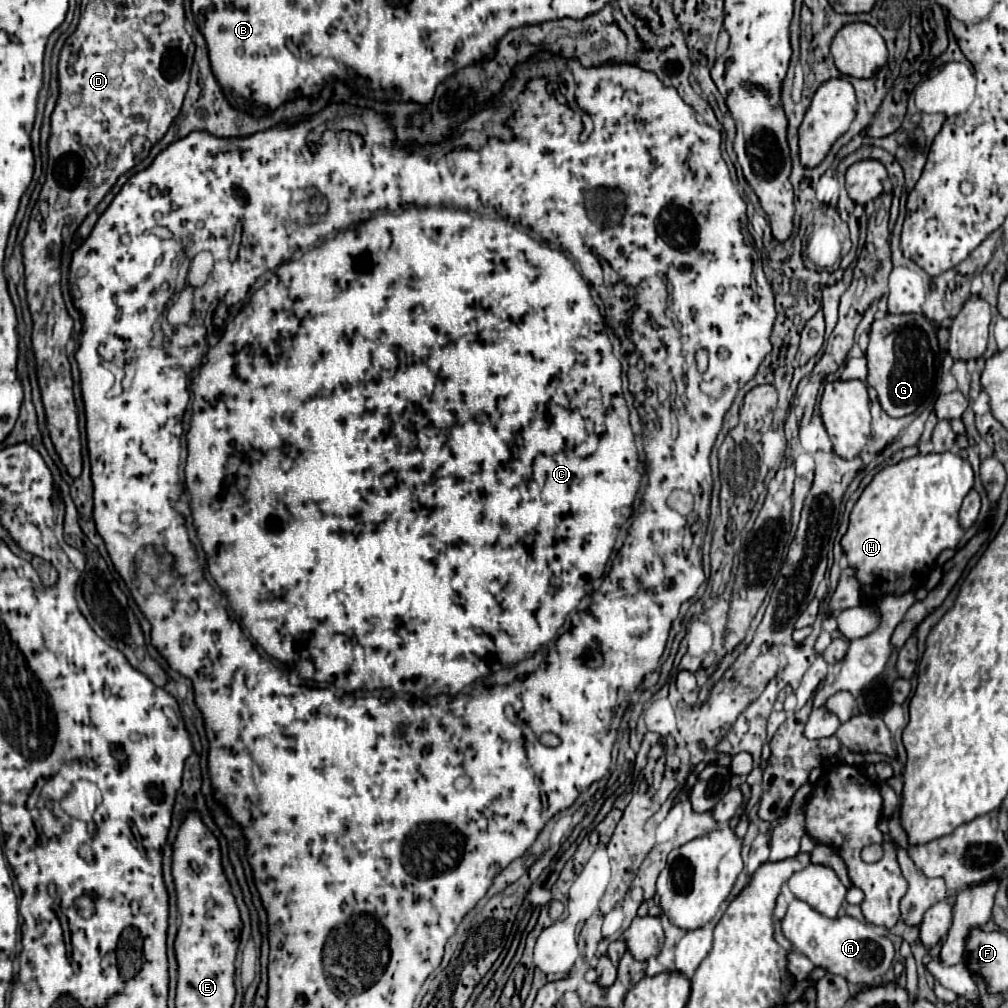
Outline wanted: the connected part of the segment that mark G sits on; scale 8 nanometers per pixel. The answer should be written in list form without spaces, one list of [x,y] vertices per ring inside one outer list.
[[[921,313],[909,315],[885,315],[875,321],[869,333],[867,347],[869,375],[867,383],[877,389],[881,407],[891,417],[903,417],[913,413],[929,395],[933,395],[941,377],[941,355],[937,343],[937,329]]]

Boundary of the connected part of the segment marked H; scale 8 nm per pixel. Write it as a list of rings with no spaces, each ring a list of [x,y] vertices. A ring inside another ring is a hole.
[[[951,451],[915,455],[911,459],[903,459],[897,465],[885,467],[873,477],[873,481],[865,487],[859,501],[855,503],[849,517],[849,529],[841,539],[847,561],[851,567],[855,567],[857,579],[861,581],[863,603],[869,603],[869,599],[881,593],[899,595],[909,589],[917,589],[925,583],[927,575],[935,565],[937,555],[943,549],[955,549],[965,533],[957,521],[957,513],[965,495],[971,489],[973,489],[973,469],[969,461]]]

